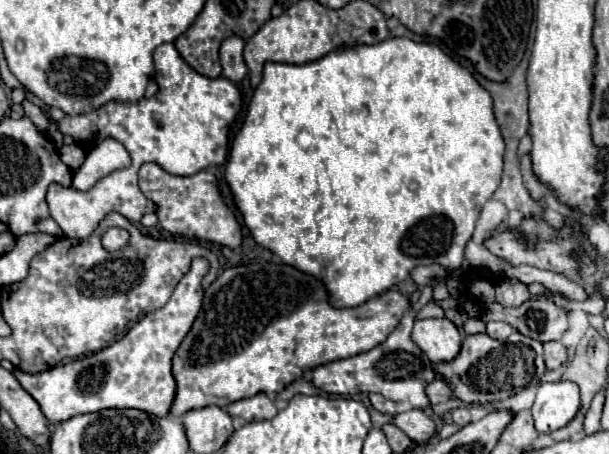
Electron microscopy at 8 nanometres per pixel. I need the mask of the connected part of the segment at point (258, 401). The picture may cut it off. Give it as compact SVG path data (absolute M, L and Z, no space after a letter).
M256 394L252 398L244 398L244 400L228 404L226 412L230 416L240 416L246 422L252 422L252 420L270 420L276 416L278 410L266 394Z

